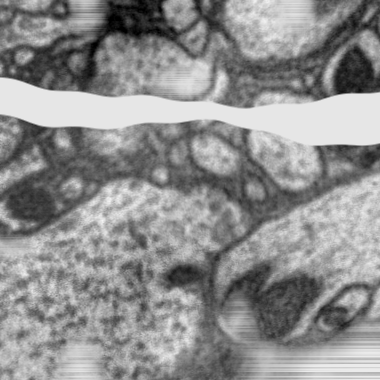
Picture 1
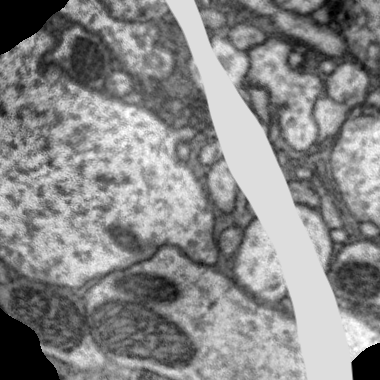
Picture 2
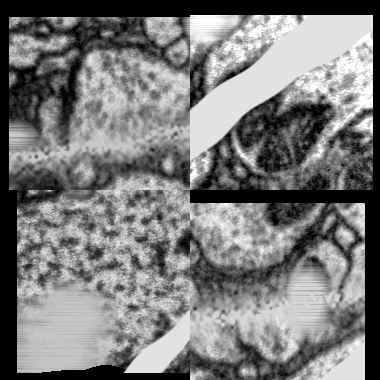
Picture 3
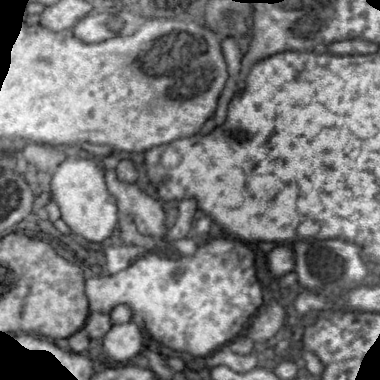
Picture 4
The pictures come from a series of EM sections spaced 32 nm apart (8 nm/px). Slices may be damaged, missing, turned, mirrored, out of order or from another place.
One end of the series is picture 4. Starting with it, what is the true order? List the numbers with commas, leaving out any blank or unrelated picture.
4, 3, 1, 2

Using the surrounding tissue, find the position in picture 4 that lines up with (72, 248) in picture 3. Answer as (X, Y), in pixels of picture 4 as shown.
(344, 179)

